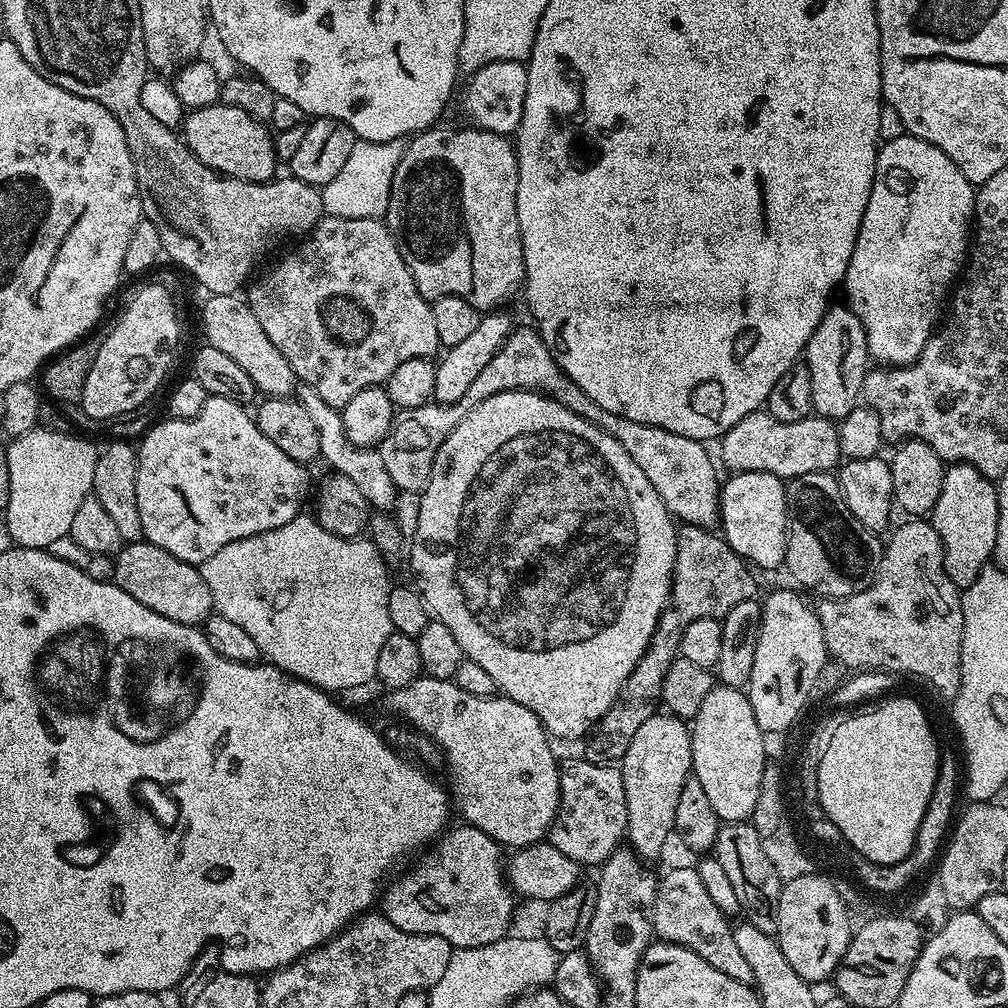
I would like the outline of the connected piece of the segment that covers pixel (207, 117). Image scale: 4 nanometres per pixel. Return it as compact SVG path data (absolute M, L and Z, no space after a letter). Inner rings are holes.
M223 102L193 108L183 117L182 139L207 168L222 176L264 184L277 175L276 145L269 125L263 120Z

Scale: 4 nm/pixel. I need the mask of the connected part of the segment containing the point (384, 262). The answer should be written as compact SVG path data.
M325 215L297 244L300 245L293 252L286 253L256 285L255 283L251 285L252 293L247 293L246 299L254 310L254 318L258 318L262 330L266 330L270 342L278 346L280 353L288 359L290 366L295 370L297 381L312 388L318 394L318 398L322 398L322 402L326 402L331 408L342 410L346 402L350 402L350 398L358 394L358 390L383 385L384 381L390 378L390 374L394 374L394 370L402 366L402 362L410 362L410 358L432 358L441 351L442 345L438 338L438 330L434 326L432 305L418 290L402 258L400 248L396 245L396 239L392 237L392 230L383 219L342 218L341 216Z

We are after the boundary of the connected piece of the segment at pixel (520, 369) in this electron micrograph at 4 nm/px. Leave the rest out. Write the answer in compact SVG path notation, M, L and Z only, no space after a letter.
M513 327L512 332L506 338L506 342L486 362L486 370L474 378L470 390L462 394L457 404L450 404L439 409L440 421L431 420L424 416L419 420L419 415L412 414L405 424L393 423L389 432L378 445L378 451L382 462L386 465L386 471L394 482L394 486L400 492L420 492L428 484L432 473L432 460L438 454L442 442L486 398L490 398L499 392L511 392L513 388L535 390L543 392L562 402L574 414L584 416L592 424L596 424L602 430L606 430L638 462L642 474L650 478L650 486L658 490L658 498L672 513L680 524L693 524L699 528L712 528L720 519L720 490L722 487L721 477L716 477L716 468L712 465L712 456L707 452L705 445L694 438L686 438L682 434L674 434L670 430L662 430L658 426L646 426L642 422L630 422L618 414L610 414L602 410L593 402L585 392L578 387L570 377L556 365L550 349L544 345L544 339L535 327Z

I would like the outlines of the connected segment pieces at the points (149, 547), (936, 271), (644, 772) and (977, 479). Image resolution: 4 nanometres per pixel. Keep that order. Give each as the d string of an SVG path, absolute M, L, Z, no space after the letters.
M128 542L115 553L116 576L114 583L126 590L142 606L150 606L154 614L162 614L162 618L170 618L170 622L182 622L193 626L203 625L213 615L210 586L204 581L204 573L195 564L187 564L174 554L162 550L147 542Z
M899 135L894 137L893 140L885 139L877 151L870 202L866 202L866 214L862 214L862 226L858 230L858 238L854 242L854 254L850 258L848 269L842 281L842 292L848 295L846 303L858 318L858 322L864 331L869 357L877 365L893 368L901 368L904 364L914 363L918 354L922 354L926 342L932 337L933 331L937 327L936 319L940 316L940 307L943 304L945 307L950 296L950 289L957 283L958 277L966 264L966 257L970 251L970 225L974 220L974 205L976 202L973 184L965 178L962 170L958 170L958 166L954 166L954 162L950 162L950 158L946 158L946 154L942 150L938 150L938 146L934 146L917 136Z
M671 714L646 718L645 724L634 733L618 767L626 790L627 843L641 860L652 862L667 846L668 835L671 837L675 833L674 814L678 810L678 798L682 795L682 786L686 786L692 776L692 733L689 725Z
M948 464L944 469L942 494L938 494L938 502L930 513L930 523L935 526L944 547L944 575L961 590L968 588L993 559L998 538L996 489L993 481L969 464Z

